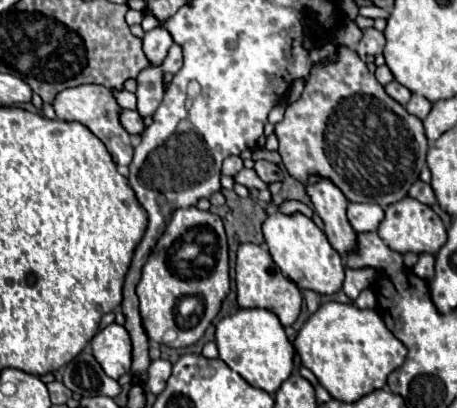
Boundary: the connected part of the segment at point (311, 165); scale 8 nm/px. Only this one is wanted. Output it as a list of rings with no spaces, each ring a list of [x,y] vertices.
[[[340,47],[334,63],[312,69],[302,97],[286,107],[284,119],[276,123],[274,133],[280,143],[278,153],[290,177],[300,183],[306,183],[310,175],[330,179],[348,201],[378,203],[382,209],[408,195],[410,185],[420,177],[428,153],[428,139],[424,135],[422,121],[414,119],[414,115],[396,103],[376,81],[374,73],[368,71],[356,51],[348,47]]]

